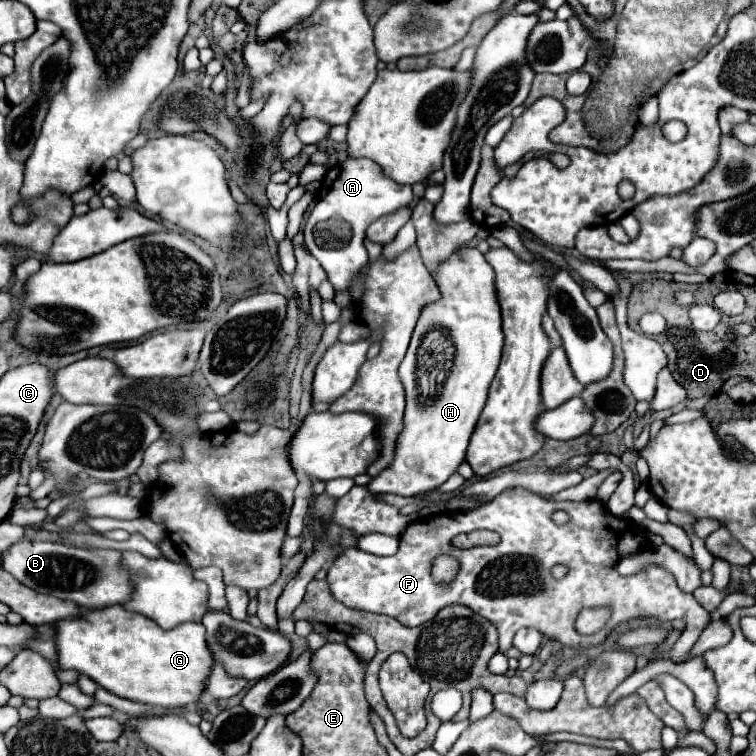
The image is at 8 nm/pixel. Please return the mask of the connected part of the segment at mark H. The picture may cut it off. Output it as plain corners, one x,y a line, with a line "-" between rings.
477,248
457,250
449,260
437,268
437,286
441,290
441,302
423,308
419,322
415,326
409,350
399,366
399,376
407,392
405,408
405,430
399,434
395,460
379,476
367,484
375,494
397,494
397,496
417,496
439,488
457,466
465,460
465,450
477,418
485,406
489,384
497,372
503,348
501,332
501,310
495,290
495,272
487,264
485,256

